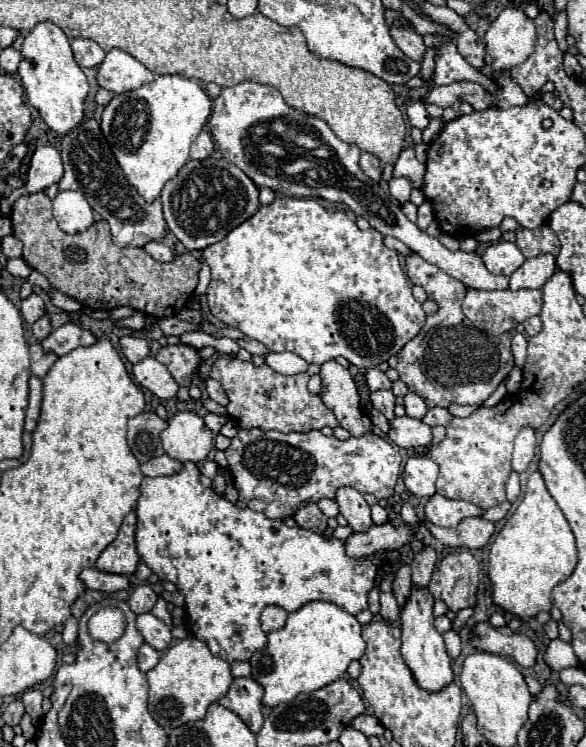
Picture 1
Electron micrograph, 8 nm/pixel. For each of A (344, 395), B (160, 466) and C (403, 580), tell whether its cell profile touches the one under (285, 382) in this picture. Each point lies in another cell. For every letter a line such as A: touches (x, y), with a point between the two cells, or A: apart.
A: touches (329, 409)
B: apart
C: apart

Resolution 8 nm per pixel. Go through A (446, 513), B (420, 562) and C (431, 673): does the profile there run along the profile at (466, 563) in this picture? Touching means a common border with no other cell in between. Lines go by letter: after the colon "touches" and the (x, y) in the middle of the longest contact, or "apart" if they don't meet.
A: apart
B: touches (432, 573)
C: touches (431, 592)

